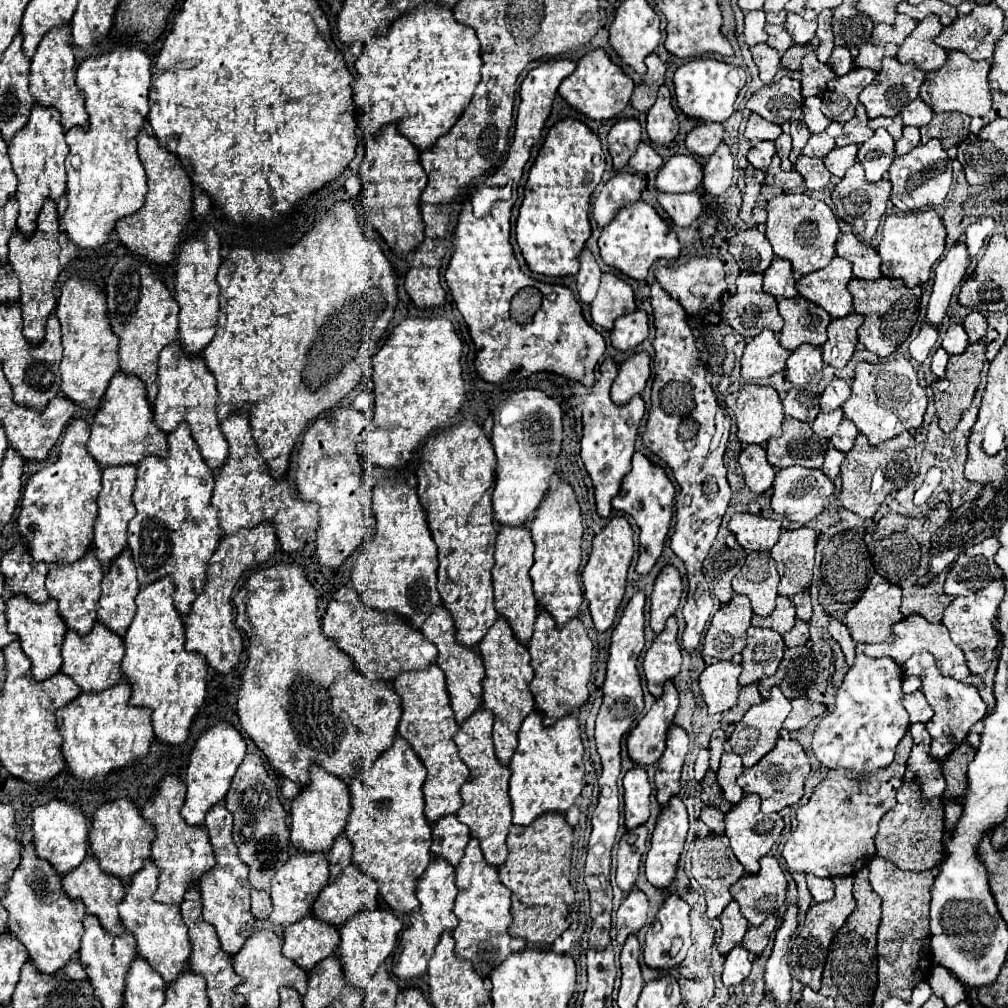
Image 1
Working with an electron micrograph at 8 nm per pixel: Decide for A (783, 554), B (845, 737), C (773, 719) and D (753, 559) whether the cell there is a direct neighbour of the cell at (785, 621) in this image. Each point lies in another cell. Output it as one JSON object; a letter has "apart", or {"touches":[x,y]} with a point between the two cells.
{"A":{"touches":[784,596]},"B":"apart","C":"apart","D":{"touches":[771,612]}}

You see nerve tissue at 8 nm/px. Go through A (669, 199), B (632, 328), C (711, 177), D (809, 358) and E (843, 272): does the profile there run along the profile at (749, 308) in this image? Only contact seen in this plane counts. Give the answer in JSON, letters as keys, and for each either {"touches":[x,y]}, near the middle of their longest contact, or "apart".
{"A":"apart","B":"apart","C":"apart","D":"apart","E":"apart"}

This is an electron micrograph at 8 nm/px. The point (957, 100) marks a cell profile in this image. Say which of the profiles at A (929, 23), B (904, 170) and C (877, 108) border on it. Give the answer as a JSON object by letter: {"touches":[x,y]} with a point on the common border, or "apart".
{"A":{"touches":[941,66]},"B":"apart","C":{"touches":[921,84]}}

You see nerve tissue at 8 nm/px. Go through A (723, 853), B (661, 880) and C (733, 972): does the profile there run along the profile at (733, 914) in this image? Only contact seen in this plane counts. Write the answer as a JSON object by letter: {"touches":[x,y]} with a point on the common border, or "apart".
{"A":{"touches":[724,908]},"B":"apart","C":{"touches":[731,948]}}

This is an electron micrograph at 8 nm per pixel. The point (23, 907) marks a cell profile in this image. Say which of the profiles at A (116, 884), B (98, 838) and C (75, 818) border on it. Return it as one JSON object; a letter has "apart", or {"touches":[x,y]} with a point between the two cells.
{"A":{"touches":[70,896]},"B":"apart","C":{"touches":[46,860]}}

